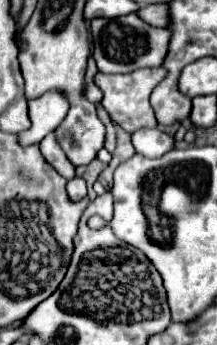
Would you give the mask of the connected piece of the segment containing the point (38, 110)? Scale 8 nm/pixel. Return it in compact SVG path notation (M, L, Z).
M48 90L48 94L34 98L32 102L28 102L28 106L30 106L32 128L20 134L20 142L24 146L42 142L42 138L48 132L52 132L52 130L56 130L56 126L60 126L62 118L68 112L68 98L64 98L64 94L60 94L60 90Z

